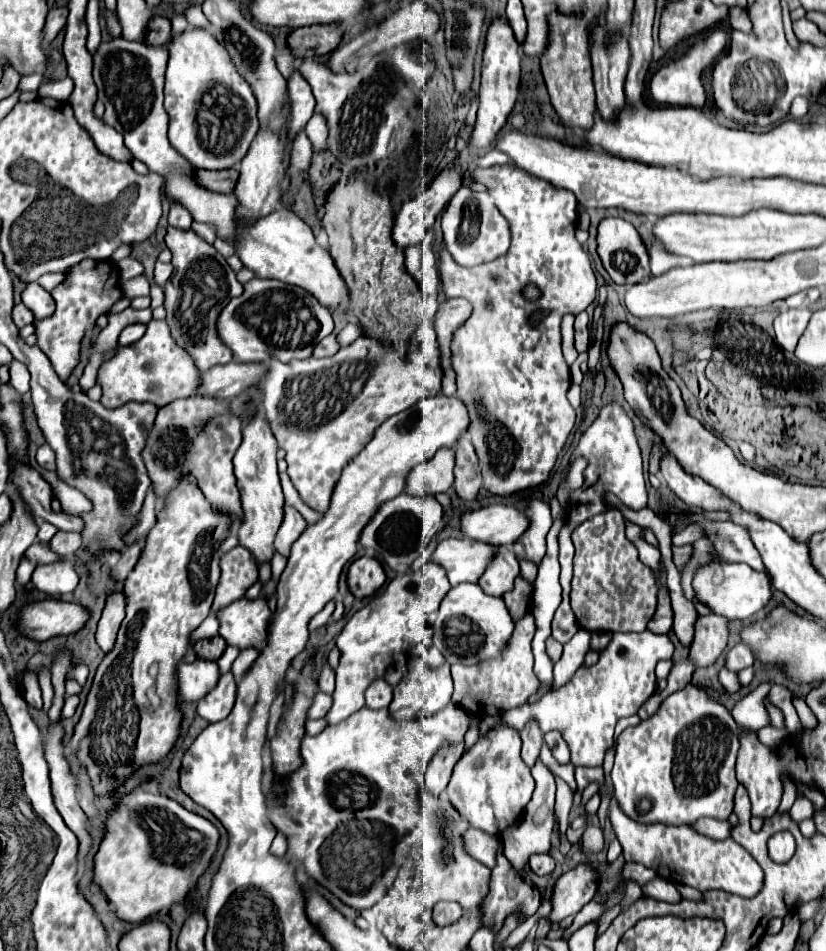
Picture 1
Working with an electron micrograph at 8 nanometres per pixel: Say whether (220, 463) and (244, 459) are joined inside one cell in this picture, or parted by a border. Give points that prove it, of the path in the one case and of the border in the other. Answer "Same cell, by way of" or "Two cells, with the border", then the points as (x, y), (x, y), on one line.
Two cells, with the border (235, 532), (241, 523), (240, 517), (243, 515), (243, 511), (232, 461), (237, 448), (241, 445), (243, 428)

